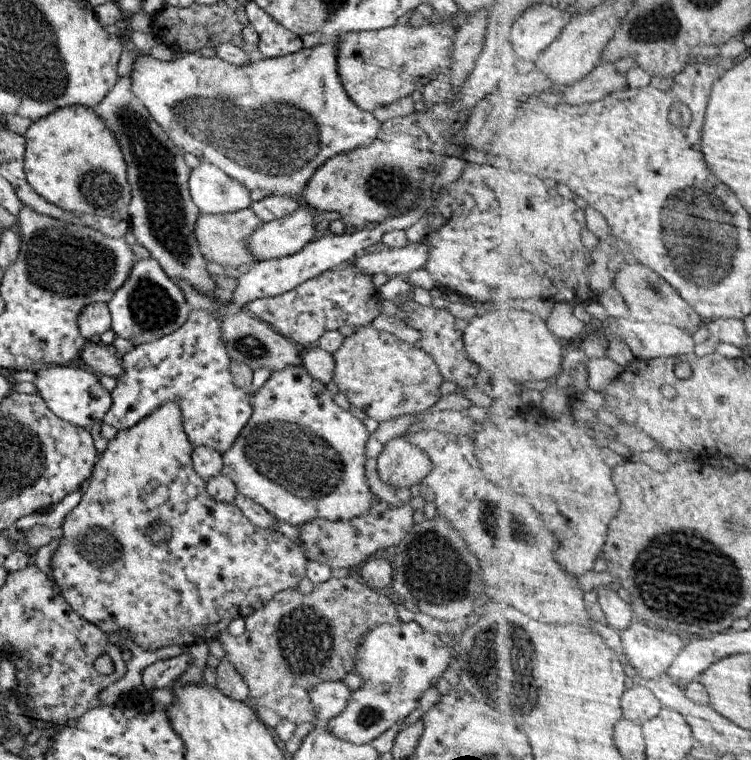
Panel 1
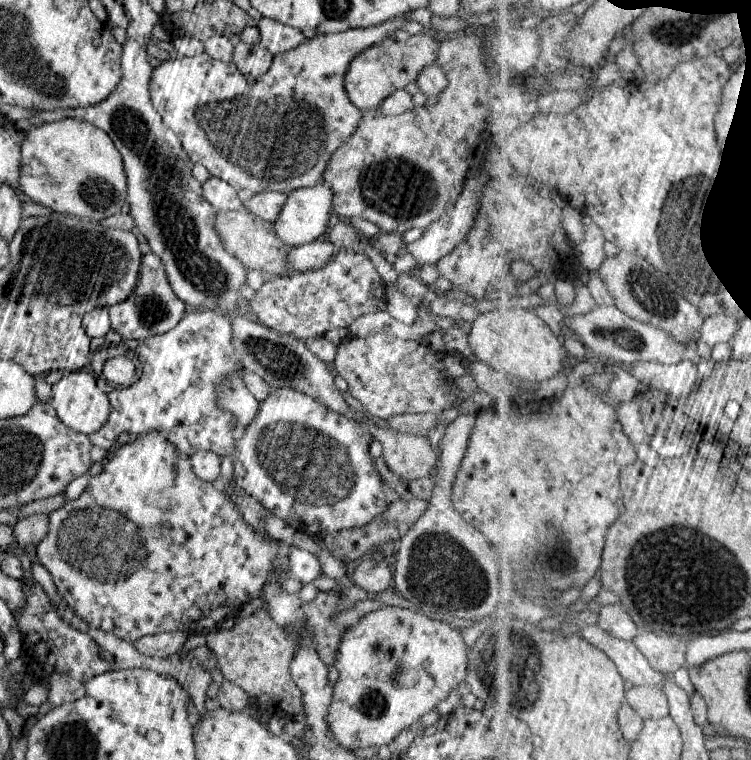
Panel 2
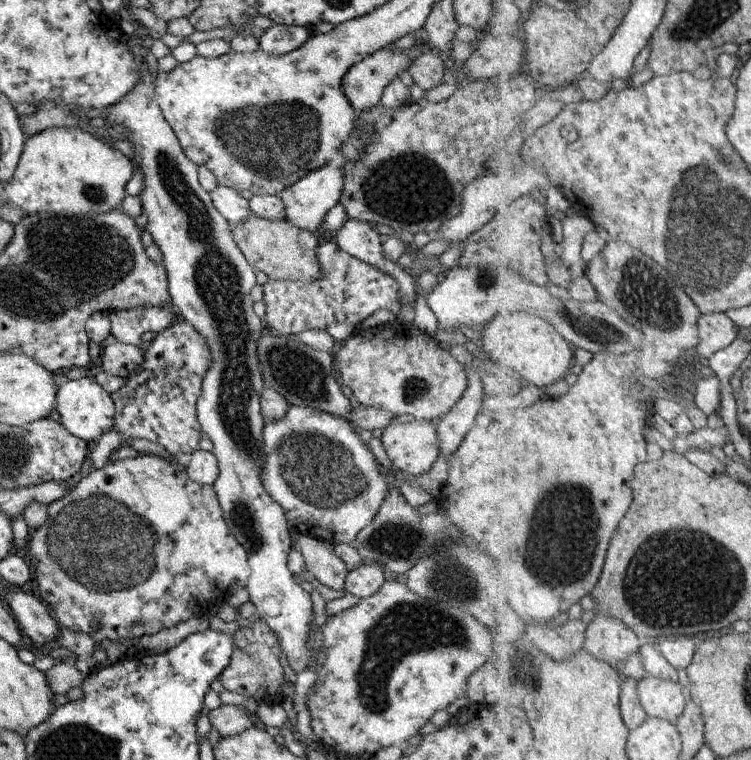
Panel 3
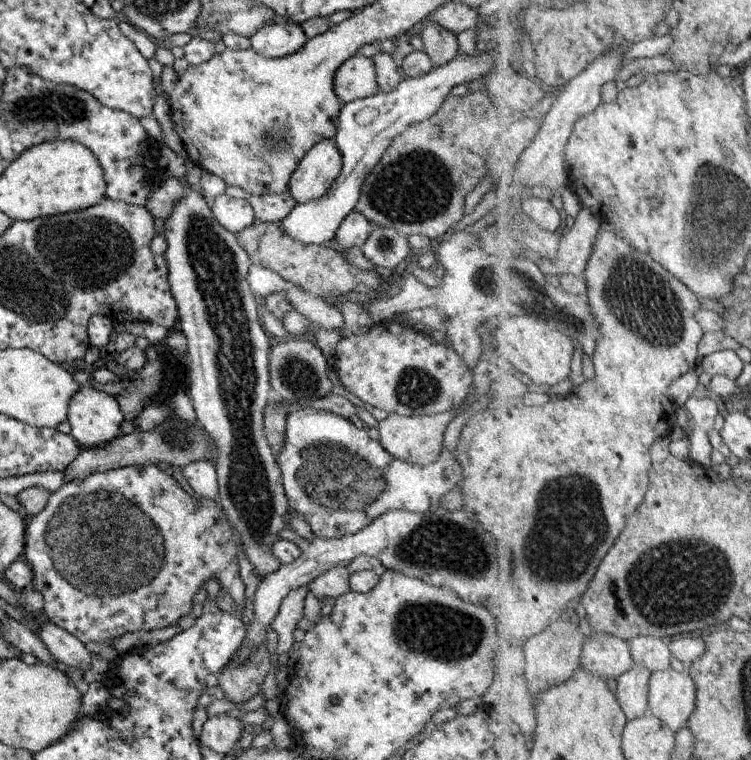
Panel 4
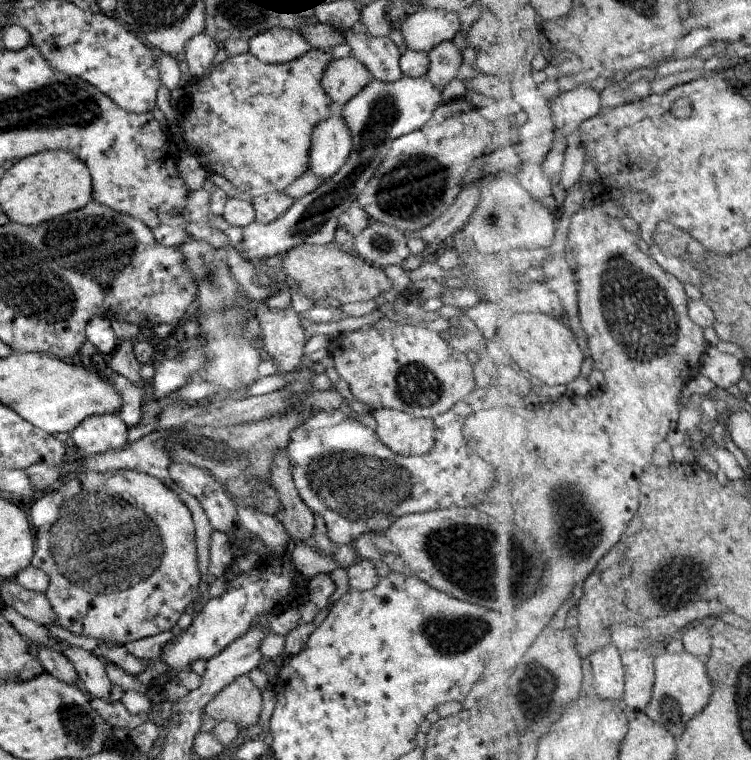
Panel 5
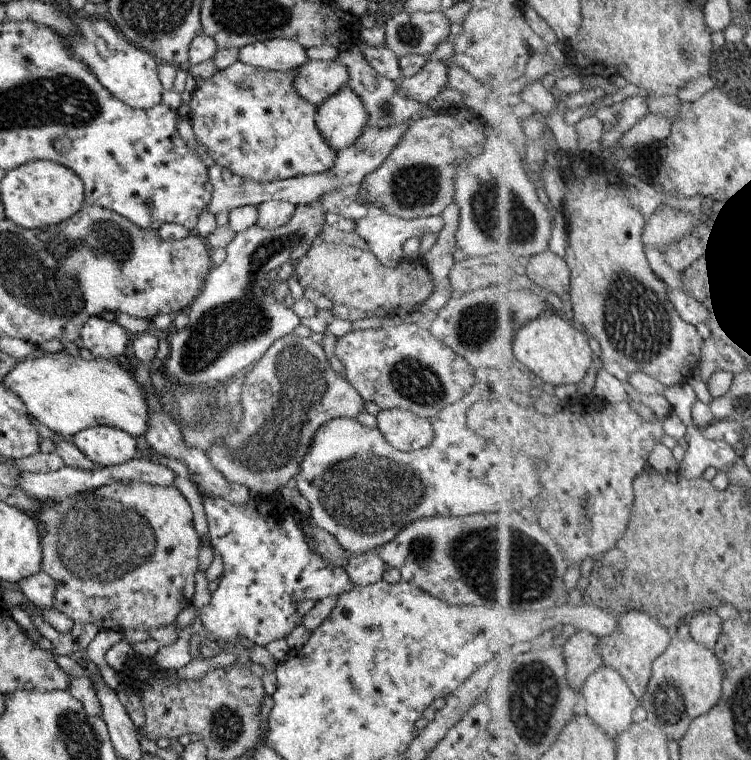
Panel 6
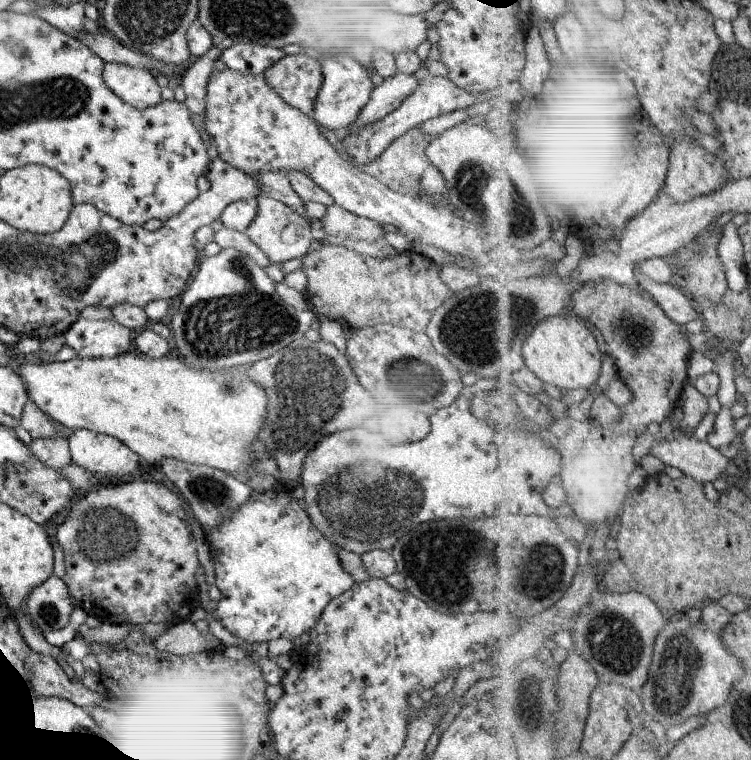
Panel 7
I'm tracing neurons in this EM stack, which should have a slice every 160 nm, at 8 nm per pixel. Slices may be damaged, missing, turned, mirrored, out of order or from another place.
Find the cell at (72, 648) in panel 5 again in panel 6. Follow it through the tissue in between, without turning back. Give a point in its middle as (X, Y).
(122, 733)

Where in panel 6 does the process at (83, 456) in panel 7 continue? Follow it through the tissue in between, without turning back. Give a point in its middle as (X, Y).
(106, 446)

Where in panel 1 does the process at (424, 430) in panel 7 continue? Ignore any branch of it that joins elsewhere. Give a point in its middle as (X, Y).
(399, 464)

